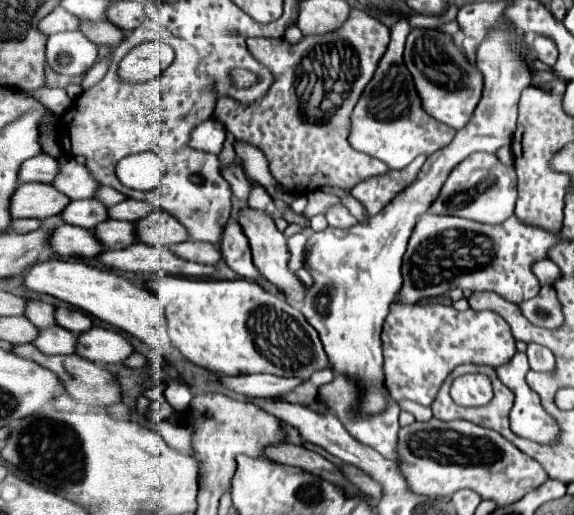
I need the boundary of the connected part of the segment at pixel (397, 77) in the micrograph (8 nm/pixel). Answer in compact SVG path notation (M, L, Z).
M399 20L391 28L391 42L375 70L373 82L369 82L365 94L361 96L361 102L357 102L353 110L353 130L349 134L349 142L355 150L379 158L391 168L405 168L417 156L429 156L445 148L455 136L453 128L425 114L421 106L413 78L403 64L403 44L409 30L411 26L407 20Z

